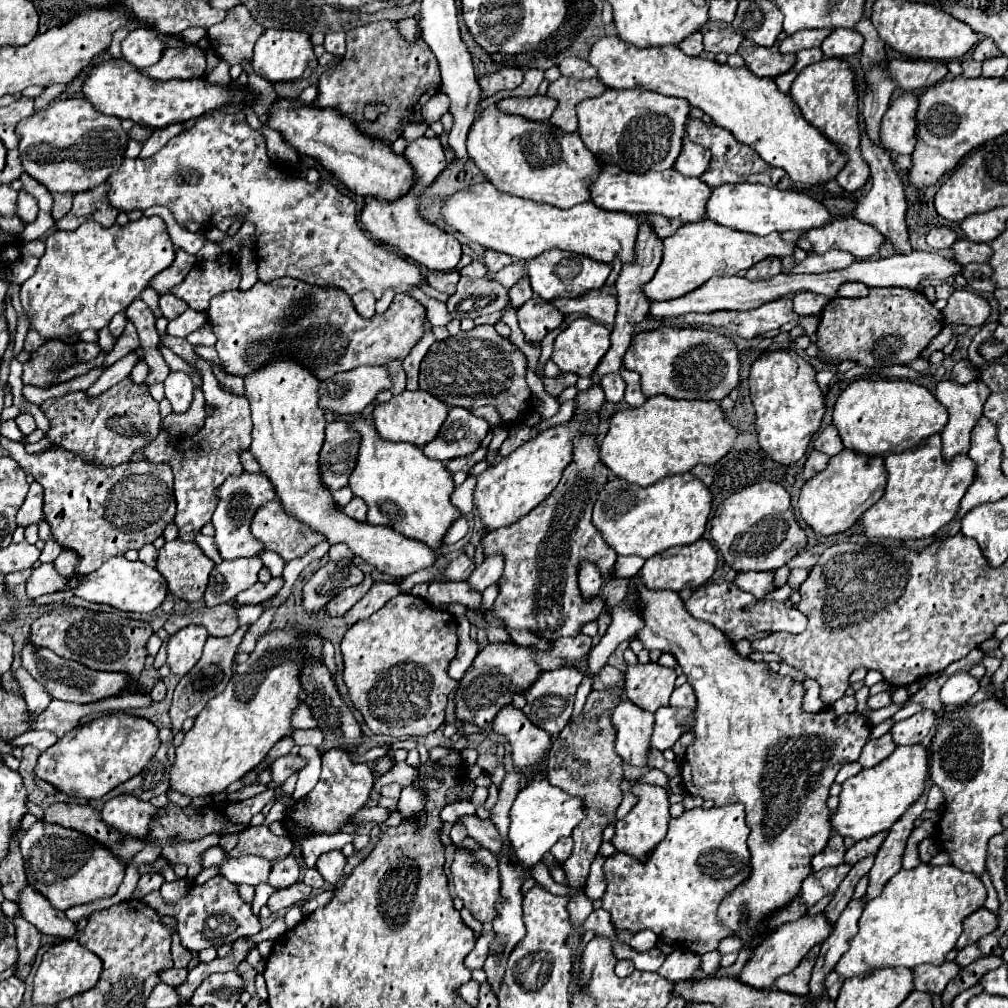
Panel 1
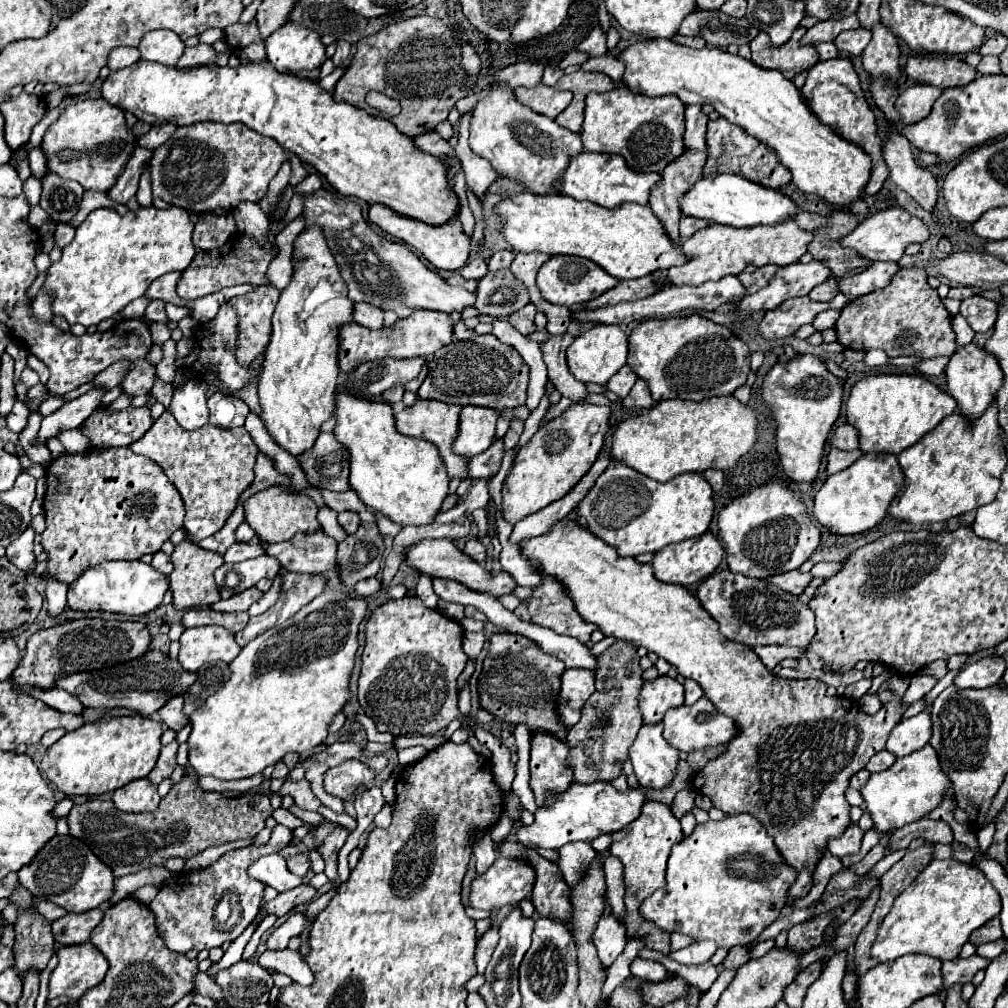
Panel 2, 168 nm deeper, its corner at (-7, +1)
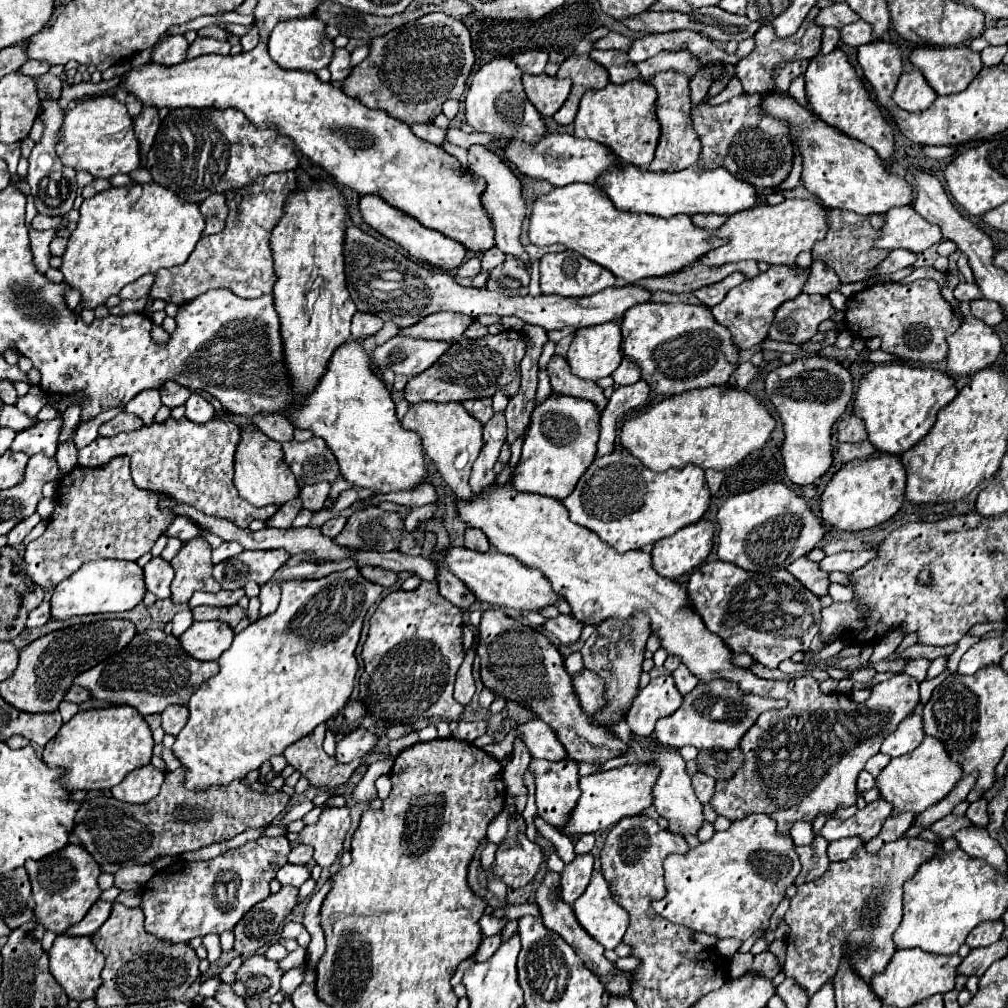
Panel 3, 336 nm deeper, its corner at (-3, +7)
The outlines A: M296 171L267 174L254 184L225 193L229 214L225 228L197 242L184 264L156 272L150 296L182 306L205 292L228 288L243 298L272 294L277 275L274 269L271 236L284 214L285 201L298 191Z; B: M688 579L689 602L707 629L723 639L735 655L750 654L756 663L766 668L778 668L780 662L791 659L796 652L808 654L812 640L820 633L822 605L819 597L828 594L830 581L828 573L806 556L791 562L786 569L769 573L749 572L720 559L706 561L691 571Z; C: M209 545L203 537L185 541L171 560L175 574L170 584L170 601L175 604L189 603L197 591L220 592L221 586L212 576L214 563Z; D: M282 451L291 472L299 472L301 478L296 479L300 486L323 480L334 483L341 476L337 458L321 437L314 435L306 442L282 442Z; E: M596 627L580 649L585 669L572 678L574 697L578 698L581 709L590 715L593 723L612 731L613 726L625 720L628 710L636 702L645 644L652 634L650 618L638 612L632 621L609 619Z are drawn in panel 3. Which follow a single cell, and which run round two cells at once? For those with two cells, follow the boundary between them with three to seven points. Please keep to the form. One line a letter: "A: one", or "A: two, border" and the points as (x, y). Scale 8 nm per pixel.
A: one
B: two, border (786, 568), (802, 584), (818, 597)
C: one
D: one
E: two, border (585, 669), (593, 671), (605, 686), (603, 693), (604, 704), (590, 715)

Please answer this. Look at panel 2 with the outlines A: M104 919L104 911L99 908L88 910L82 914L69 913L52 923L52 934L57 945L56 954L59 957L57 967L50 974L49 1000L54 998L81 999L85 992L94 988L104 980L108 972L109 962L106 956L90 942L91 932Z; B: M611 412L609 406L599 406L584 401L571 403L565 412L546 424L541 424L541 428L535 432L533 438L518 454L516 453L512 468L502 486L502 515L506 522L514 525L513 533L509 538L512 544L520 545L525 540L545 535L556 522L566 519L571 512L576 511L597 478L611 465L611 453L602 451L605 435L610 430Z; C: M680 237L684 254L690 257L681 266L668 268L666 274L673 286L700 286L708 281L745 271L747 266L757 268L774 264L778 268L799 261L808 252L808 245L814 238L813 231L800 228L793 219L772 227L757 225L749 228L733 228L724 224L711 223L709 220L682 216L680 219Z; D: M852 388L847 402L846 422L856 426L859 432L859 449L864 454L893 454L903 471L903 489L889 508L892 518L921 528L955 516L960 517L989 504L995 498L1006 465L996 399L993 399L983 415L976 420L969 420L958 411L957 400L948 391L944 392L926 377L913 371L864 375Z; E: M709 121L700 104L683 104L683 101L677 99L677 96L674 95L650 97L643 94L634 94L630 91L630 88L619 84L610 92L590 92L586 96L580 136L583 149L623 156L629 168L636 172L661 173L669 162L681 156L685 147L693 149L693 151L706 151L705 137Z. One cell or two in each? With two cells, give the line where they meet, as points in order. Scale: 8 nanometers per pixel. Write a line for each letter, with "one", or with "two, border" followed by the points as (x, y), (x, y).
A: two, border (89, 941), (76, 944), (59, 944), (57, 946)
B: two, border (601, 450), (590, 468), (564, 495), (527, 515), (514, 525)
C: two, border (712, 223), (697, 231), (682, 240)
D: two, border (957, 411), (949, 413), (934, 428), (896, 456)
E: two, border (686, 105), (683, 111), (684, 131), (682, 135), (685, 146)

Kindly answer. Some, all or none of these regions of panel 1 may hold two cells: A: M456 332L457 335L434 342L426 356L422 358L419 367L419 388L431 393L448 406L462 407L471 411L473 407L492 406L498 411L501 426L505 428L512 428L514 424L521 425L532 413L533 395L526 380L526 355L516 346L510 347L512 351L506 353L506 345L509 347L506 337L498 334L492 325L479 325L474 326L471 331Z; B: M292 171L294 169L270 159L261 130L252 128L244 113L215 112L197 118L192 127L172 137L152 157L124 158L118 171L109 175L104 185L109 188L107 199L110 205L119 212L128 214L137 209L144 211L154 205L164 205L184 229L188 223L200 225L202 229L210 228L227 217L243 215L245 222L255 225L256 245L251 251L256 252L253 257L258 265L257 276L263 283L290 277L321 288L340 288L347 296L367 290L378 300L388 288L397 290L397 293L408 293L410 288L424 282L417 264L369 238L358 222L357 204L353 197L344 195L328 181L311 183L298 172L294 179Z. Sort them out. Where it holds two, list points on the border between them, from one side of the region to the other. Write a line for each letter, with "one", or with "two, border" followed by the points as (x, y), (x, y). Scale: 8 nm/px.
A: one
B: one

